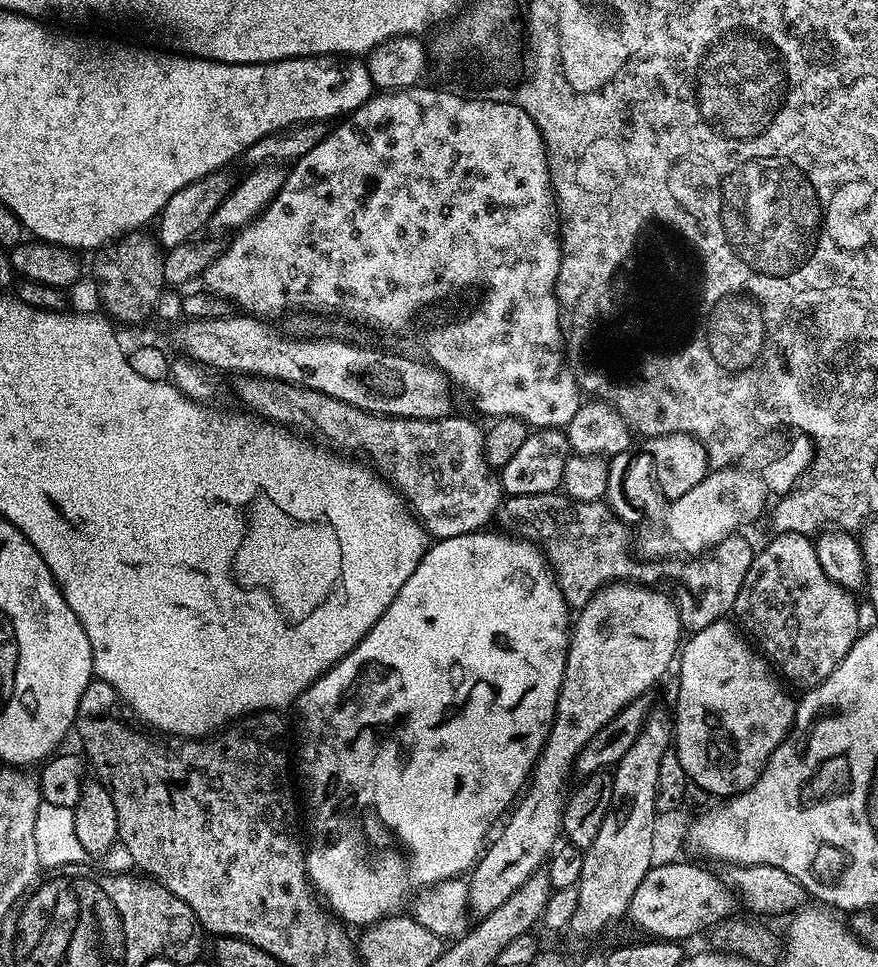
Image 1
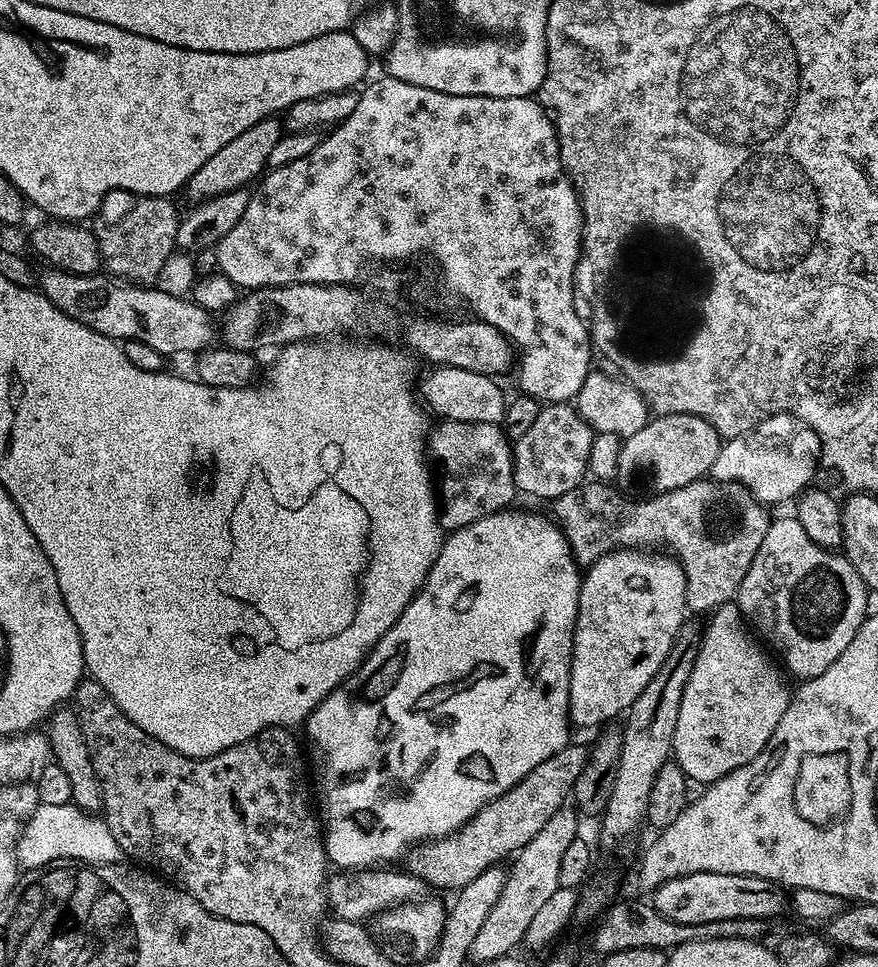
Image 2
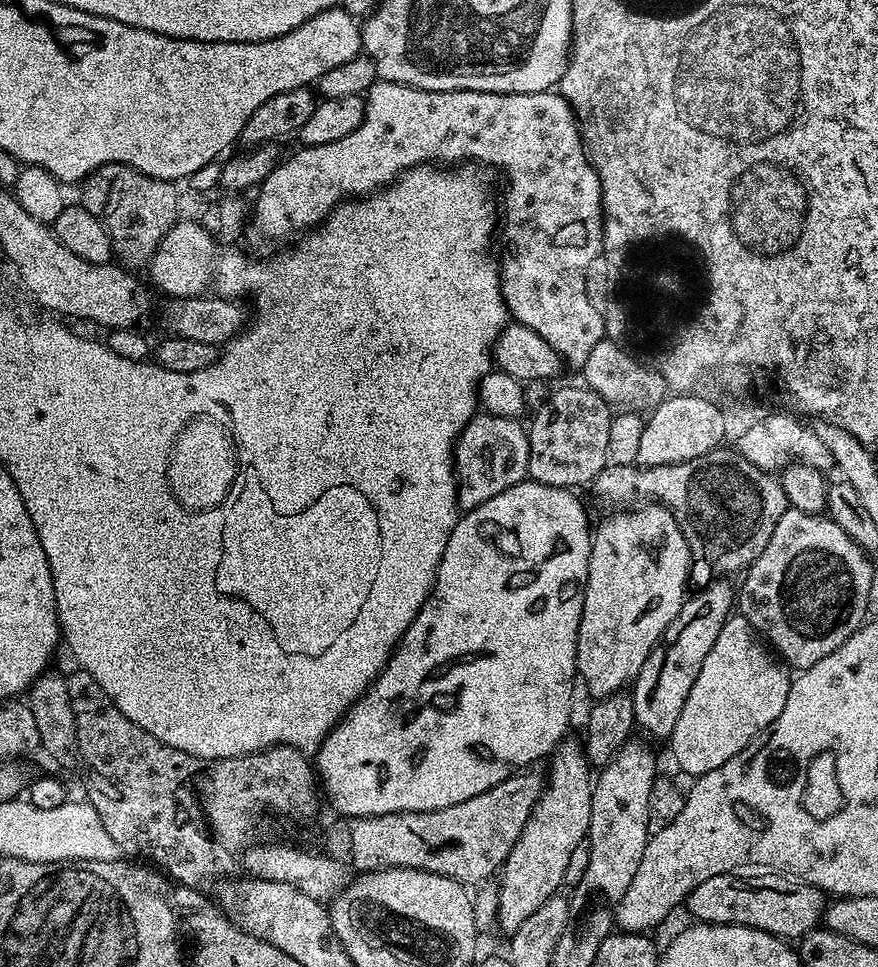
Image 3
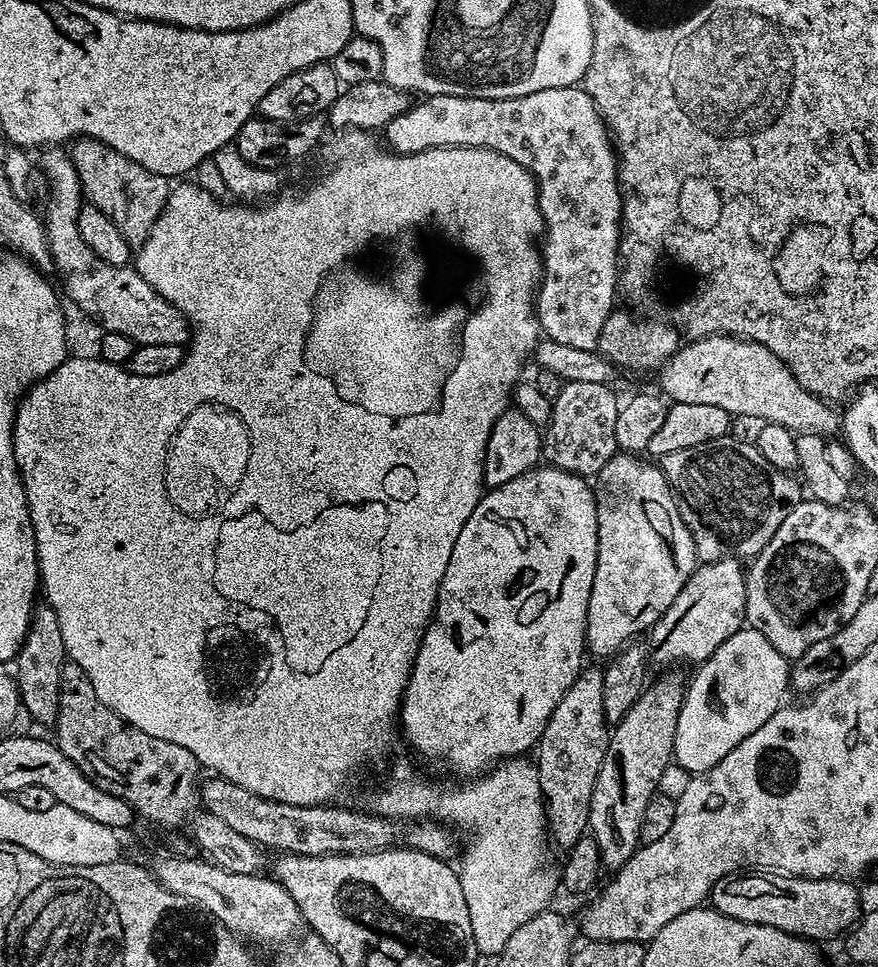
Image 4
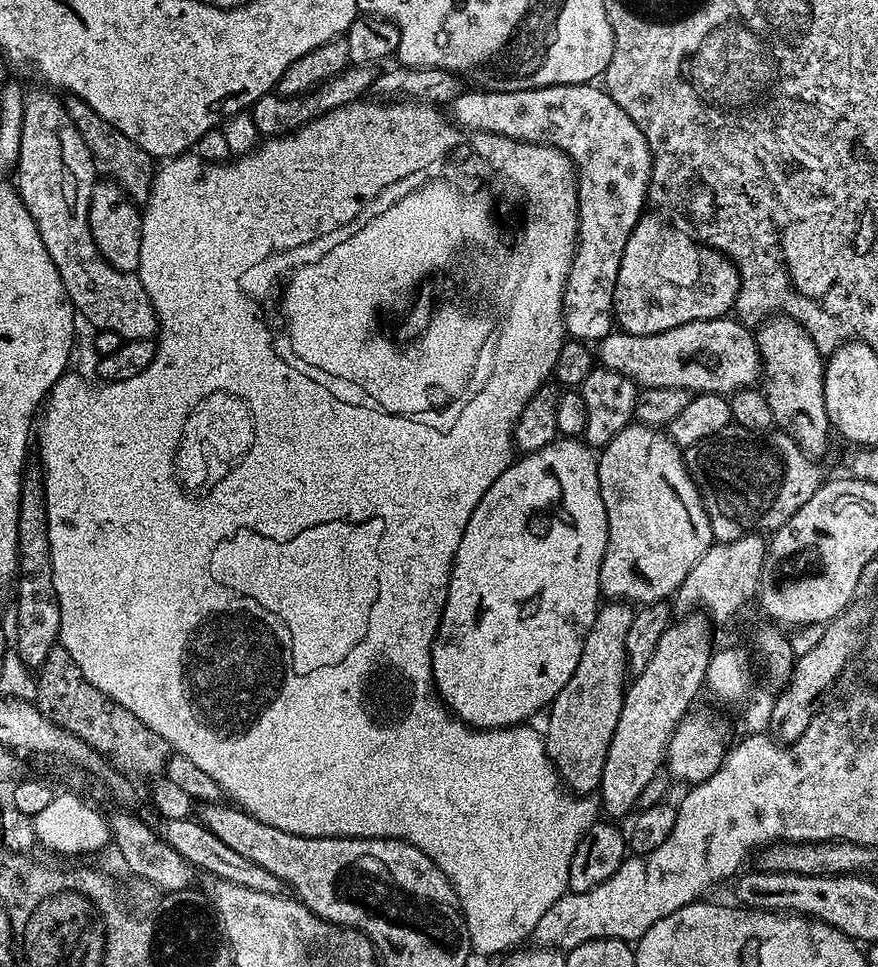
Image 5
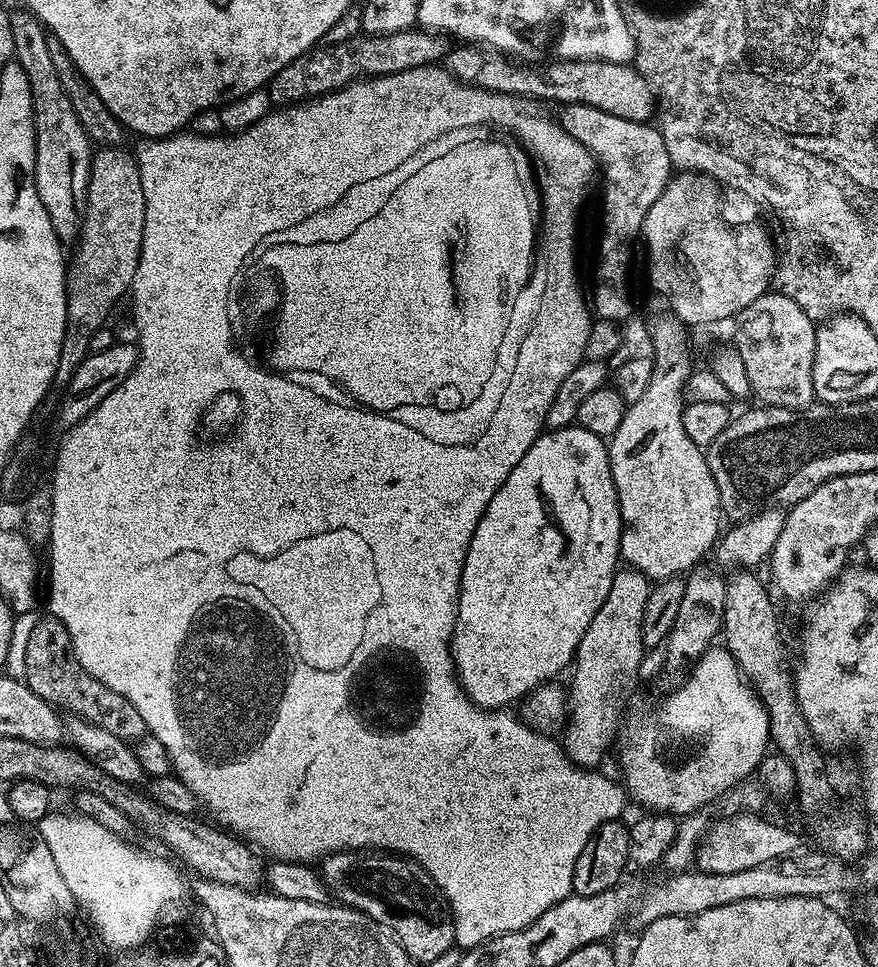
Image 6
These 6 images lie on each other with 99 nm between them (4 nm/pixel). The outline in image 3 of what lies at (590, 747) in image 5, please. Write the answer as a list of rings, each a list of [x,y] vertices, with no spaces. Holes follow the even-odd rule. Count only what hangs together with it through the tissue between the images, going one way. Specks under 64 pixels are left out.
[[[572,739],[561,740],[547,761],[544,792],[532,807],[532,817],[526,826],[522,826],[522,834],[518,842],[514,842],[499,873],[496,924],[505,934],[518,930],[534,910],[561,891],[570,854],[588,839],[594,772],[584,753],[583,743]]]

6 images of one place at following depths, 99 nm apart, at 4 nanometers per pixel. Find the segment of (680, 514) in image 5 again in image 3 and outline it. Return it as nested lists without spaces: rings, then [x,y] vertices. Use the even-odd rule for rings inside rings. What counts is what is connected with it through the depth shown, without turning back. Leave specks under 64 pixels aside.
[[[644,502],[631,510],[616,510],[608,516],[600,525],[595,525],[592,533],[592,549],[590,550],[590,566],[588,567],[588,577],[584,587],[584,605],[582,606],[582,622],[578,626],[578,642],[576,643],[576,671],[579,679],[584,679],[584,684],[588,687],[588,692],[592,698],[609,696],[615,692],[627,689],[635,681],[637,674],[642,670],[642,666],[650,658],[650,654],[655,650],[657,644],[664,638],[664,632],[674,622],[676,615],[682,610],[686,599],[684,587],[688,584],[688,564],[690,565],[690,553],[688,543],[678,526],[678,522],[672,517],[671,509],[665,508],[659,502]]]

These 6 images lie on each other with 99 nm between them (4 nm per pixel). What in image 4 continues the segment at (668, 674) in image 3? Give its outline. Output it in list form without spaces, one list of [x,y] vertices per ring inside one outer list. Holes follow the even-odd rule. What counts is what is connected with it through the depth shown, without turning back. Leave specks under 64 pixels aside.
[[[725,558],[722,560],[710,560],[701,563],[696,571],[692,573],[691,578],[678,590],[678,598],[662,614],[662,618],[650,630],[650,660],[653,665],[656,664],[692,664],[699,666],[730,638],[739,628],[745,627],[746,617],[746,568],[740,565],[741,561],[736,558]]]

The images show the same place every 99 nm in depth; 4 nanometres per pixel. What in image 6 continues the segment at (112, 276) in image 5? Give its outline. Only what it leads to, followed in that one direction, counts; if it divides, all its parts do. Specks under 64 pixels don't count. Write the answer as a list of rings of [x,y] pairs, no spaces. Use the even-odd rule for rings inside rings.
[[[13,13],[14,58],[30,81],[35,116],[35,182],[39,197],[50,214],[50,222],[61,242],[72,242],[80,235],[88,195],[89,170],[94,155],[92,140],[66,96],[48,51],[44,26],[29,13]]]

